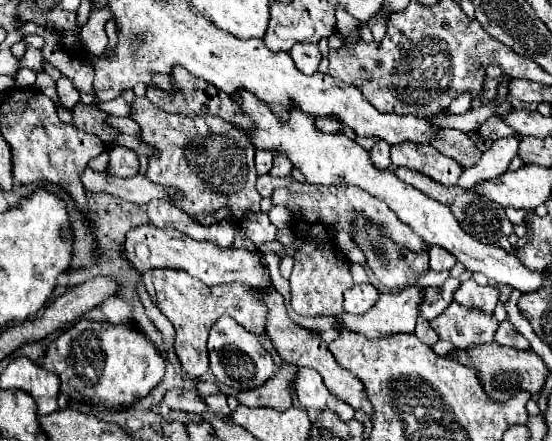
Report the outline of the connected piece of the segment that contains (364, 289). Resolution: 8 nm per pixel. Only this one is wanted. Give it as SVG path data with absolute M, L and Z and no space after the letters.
M355 284L345 292L345 312L365 314L377 304L379 290L373 284Z

